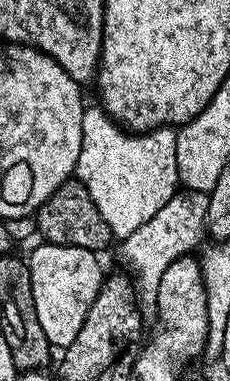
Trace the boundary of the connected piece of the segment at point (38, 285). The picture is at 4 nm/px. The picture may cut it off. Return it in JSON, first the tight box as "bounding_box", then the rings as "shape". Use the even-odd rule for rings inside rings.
{"bounding_box":[27,242,103,348],"shape":[[[50,242],[40,245],[27,258],[31,268],[31,292],[35,292],[35,312],[50,347],[64,348],[79,336],[83,320],[87,320],[87,312],[101,291],[103,273],[97,259],[100,257],[87,248],[56,246]]]}

